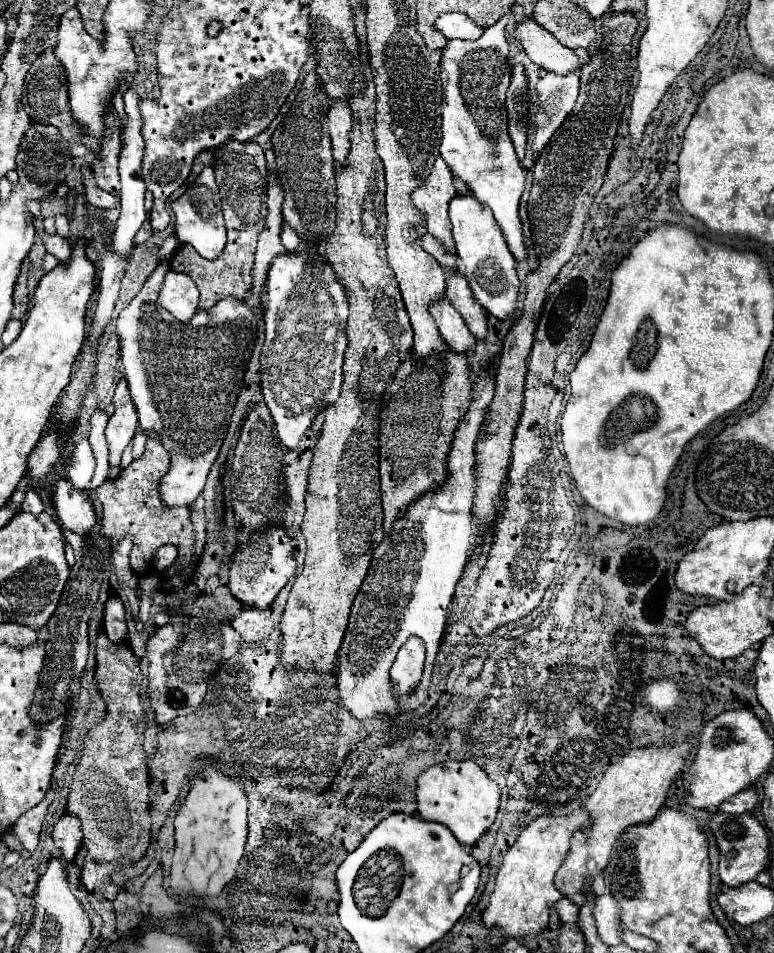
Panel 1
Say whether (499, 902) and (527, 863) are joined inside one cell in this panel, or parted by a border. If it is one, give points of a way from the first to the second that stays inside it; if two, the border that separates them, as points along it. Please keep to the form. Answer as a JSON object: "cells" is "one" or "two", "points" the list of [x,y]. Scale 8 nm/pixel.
{"cells":"one","points":[[498,901]]}

